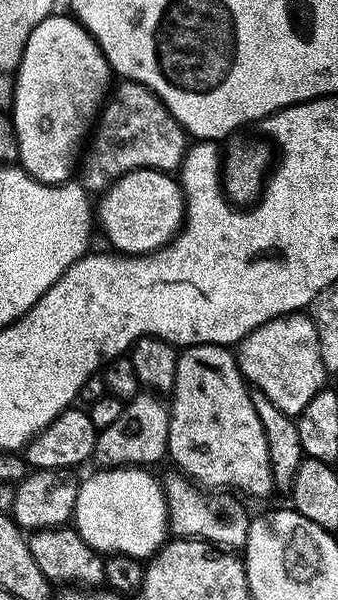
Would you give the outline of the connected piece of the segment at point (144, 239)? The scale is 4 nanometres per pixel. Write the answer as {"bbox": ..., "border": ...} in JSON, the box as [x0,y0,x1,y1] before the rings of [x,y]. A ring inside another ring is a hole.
{"bbox":[97,167,183,255],"border":[[[142,167],[136,171],[130,171],[111,184],[102,192],[100,203],[97,203],[97,223],[103,226],[103,235],[112,243],[116,252],[125,255],[145,255],[167,246],[179,233],[183,225],[183,188],[166,171],[154,171],[148,167]]]}

